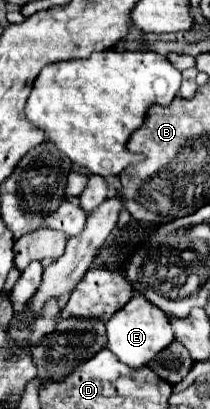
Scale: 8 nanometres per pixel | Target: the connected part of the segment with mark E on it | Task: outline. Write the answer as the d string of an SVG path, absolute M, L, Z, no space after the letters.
M134 295L120 311L112 315L112 319L106 323L106 333L108 333L108 349L126 365L130 367L142 367L158 351L168 347L174 341L174 331L170 325L170 317L152 305L144 295Z

